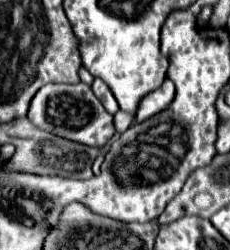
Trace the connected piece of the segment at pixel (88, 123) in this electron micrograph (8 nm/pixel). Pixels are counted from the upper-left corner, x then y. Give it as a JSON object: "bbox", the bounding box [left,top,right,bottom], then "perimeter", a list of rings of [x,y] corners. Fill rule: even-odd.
{"bbox":[28,83,116,149],"perimeter":[[[48,83],[44,85],[34,99],[30,101],[28,109],[28,119],[42,131],[60,135],[64,139],[102,149],[116,133],[114,129],[114,119],[102,105],[96,101],[96,96],[92,93],[90,85],[84,83],[74,83],[74,85],[64,85],[64,83]],[[80,97],[82,97],[82,107],[80,107]]]}

